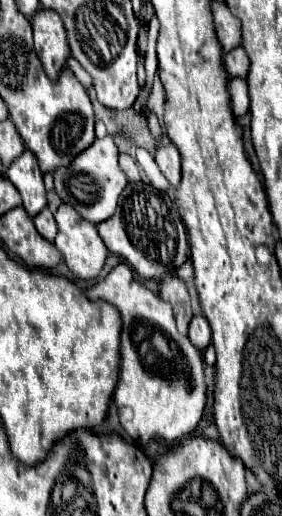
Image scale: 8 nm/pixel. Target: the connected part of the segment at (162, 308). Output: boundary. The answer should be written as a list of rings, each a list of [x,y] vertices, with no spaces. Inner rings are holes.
[[[119,263],[109,275],[87,289],[87,297],[113,303],[123,317],[121,331],[121,377],[115,391],[115,405],[123,429],[139,443],[161,439],[175,445],[197,429],[205,413],[207,383],[203,373],[203,353],[175,325],[173,309],[145,285],[133,285],[129,265]]]

